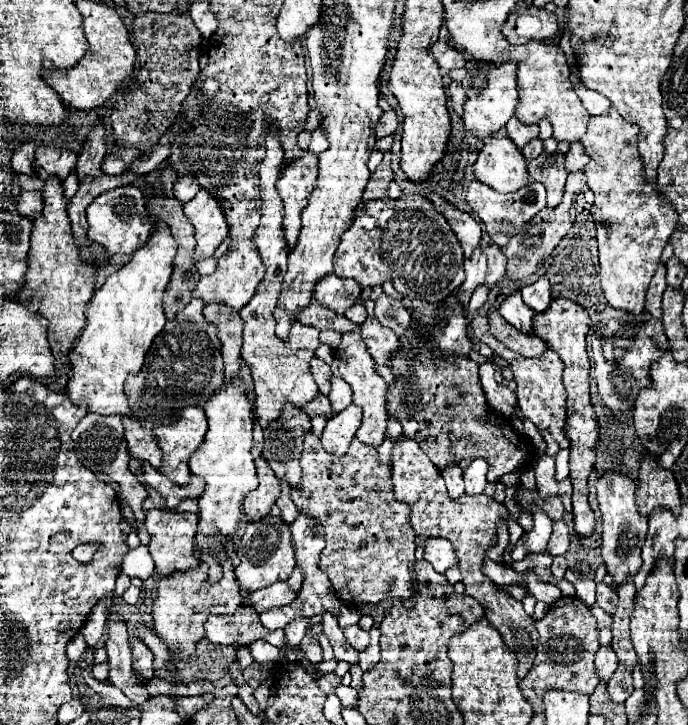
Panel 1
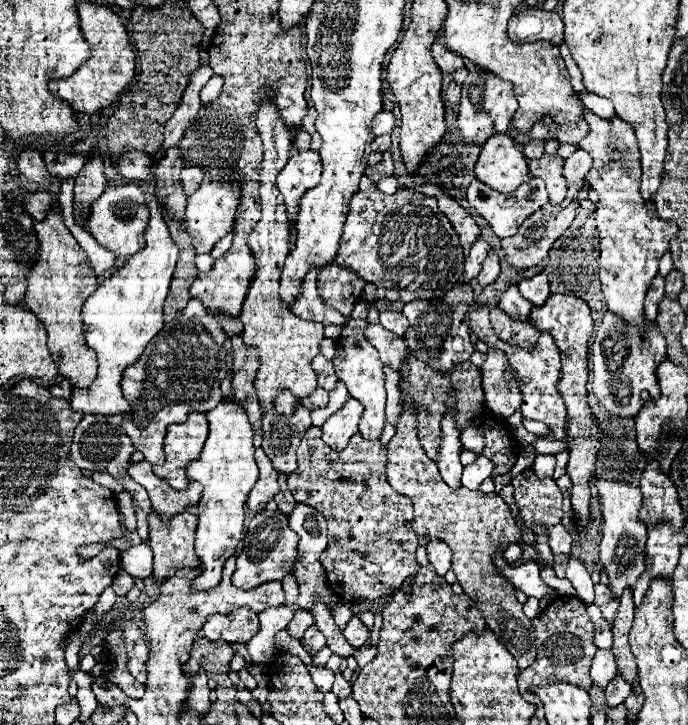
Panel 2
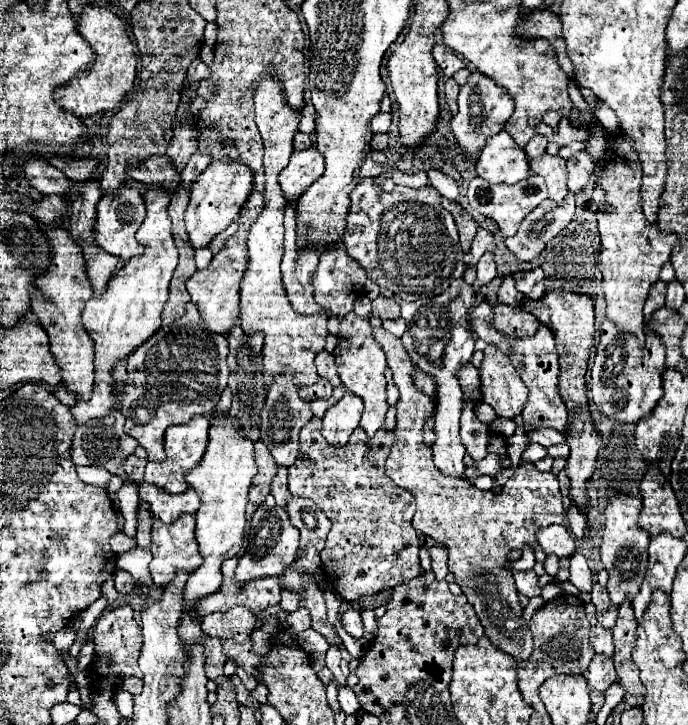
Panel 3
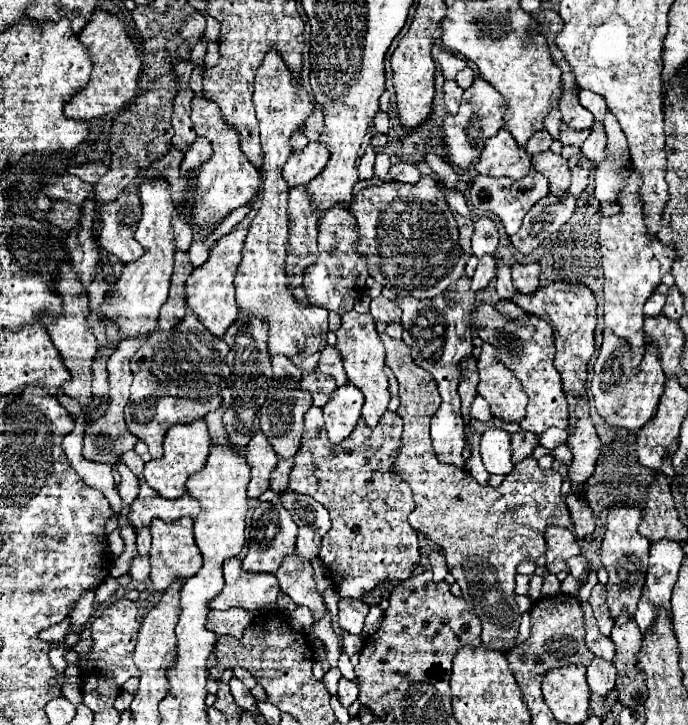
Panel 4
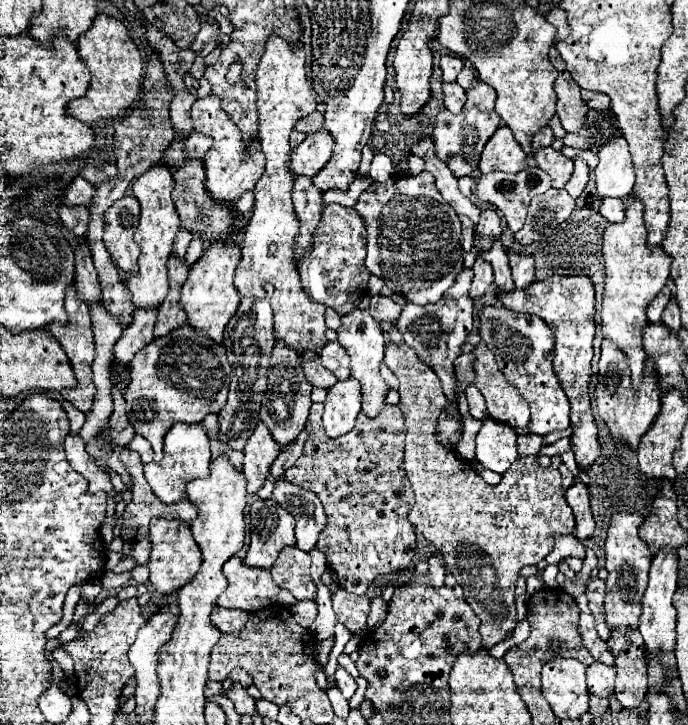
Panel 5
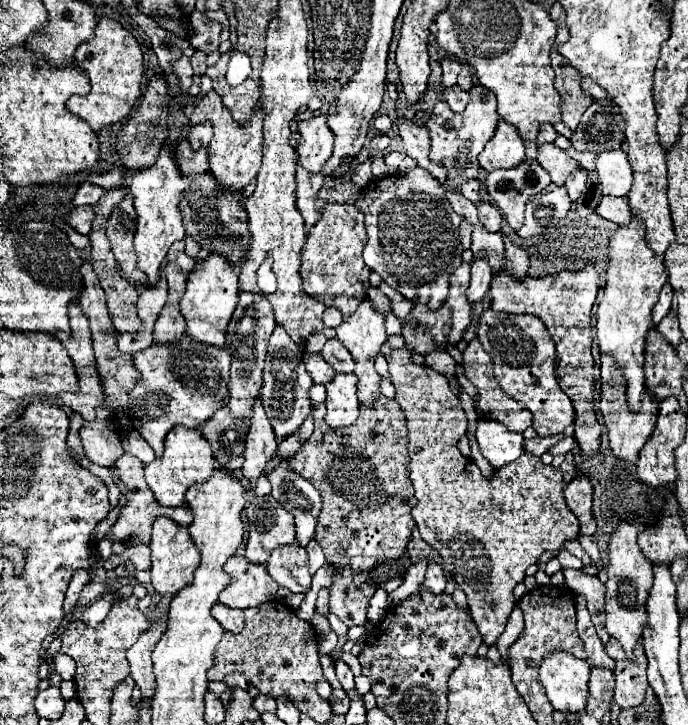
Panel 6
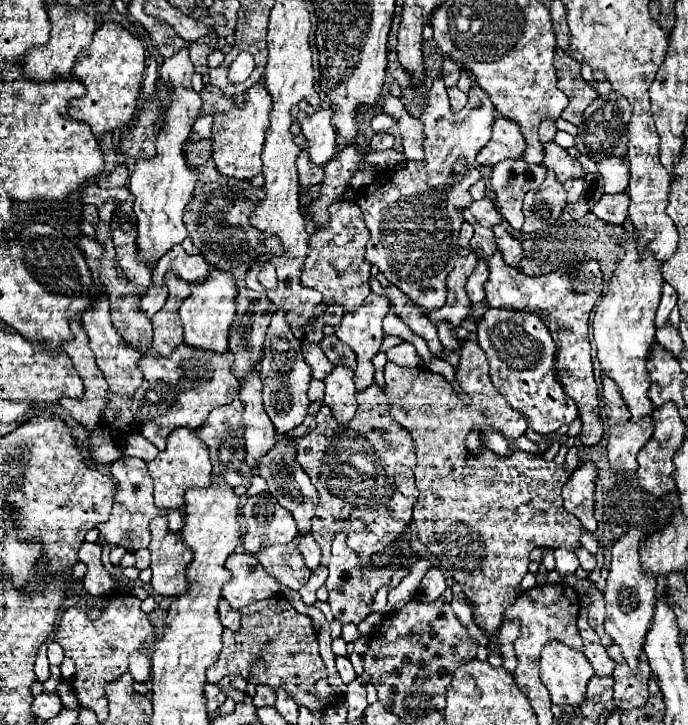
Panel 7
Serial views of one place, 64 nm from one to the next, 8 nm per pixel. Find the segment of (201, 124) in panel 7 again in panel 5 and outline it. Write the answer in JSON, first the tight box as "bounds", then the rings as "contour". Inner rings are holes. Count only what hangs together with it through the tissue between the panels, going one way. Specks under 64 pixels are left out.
{"bounds":[184,132,212,160],"contour":[[[194,132],[190,138],[186,138],[184,146],[186,146],[186,152],[188,152],[188,160],[204,158],[204,154],[212,148],[212,138]]]}

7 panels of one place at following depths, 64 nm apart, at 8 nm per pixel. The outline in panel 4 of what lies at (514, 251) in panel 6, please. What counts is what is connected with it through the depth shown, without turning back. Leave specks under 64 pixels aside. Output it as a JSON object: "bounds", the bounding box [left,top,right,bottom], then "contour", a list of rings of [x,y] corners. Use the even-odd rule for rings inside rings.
{"bounds":[512,264,540,294],"contour":[[[514,264],[512,266],[512,280],[514,288],[522,294],[534,294],[540,288],[540,266],[538,264]]]}

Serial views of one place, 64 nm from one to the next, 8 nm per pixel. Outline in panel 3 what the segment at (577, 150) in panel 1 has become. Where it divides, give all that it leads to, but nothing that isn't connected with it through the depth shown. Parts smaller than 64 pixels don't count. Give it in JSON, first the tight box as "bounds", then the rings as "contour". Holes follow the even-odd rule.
{"bounds":[566,150,594,194],"contour":[[[586,150],[570,156],[566,162],[568,162],[566,164],[566,170],[568,170],[568,190],[578,194],[584,188],[584,184],[588,182],[590,174],[594,170],[594,162],[592,162],[592,158],[590,158],[590,154]]]}

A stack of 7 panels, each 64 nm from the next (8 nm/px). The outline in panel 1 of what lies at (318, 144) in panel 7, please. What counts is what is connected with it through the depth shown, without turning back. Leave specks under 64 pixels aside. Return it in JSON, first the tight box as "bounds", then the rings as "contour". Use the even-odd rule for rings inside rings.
{"bounds":[276,152,316,252],"contour":[[[306,152],[300,160],[282,170],[276,190],[284,202],[284,240],[288,252],[294,250],[300,234],[300,212],[308,204],[308,196],[316,184],[316,154]]]}

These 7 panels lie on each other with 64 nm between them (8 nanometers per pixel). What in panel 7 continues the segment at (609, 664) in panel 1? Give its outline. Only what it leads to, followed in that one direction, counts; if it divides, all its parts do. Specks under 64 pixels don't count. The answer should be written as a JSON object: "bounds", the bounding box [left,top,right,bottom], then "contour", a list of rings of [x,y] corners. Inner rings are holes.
{"bounds":[586,674,614,704],"contour":[[[594,674],[590,678],[590,682],[588,682],[586,698],[592,700],[592,702],[602,702],[602,704],[612,702],[612,684],[614,684],[612,676],[598,676],[598,674]]]}

